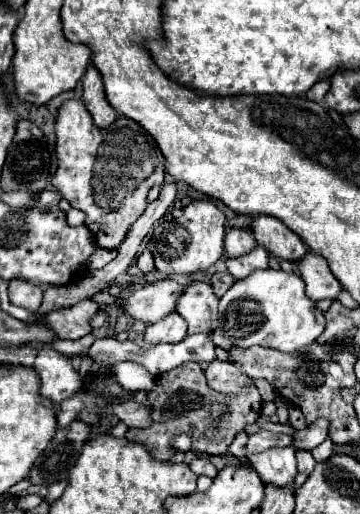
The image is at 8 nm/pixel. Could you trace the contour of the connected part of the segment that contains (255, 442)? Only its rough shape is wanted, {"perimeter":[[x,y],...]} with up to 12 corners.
{"perimeter":[[260,430],[248,438],[250,452],[290,446],[288,434]]}

